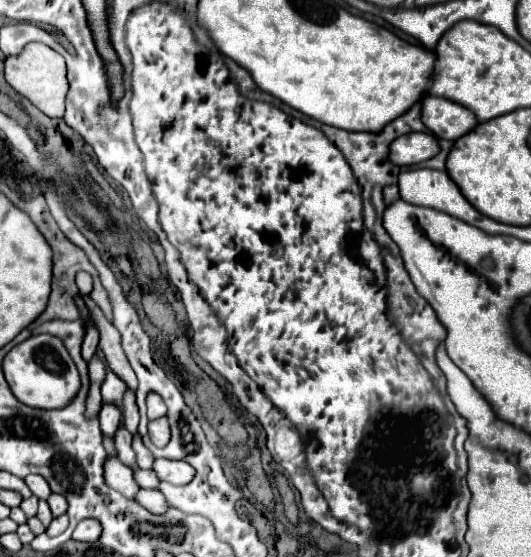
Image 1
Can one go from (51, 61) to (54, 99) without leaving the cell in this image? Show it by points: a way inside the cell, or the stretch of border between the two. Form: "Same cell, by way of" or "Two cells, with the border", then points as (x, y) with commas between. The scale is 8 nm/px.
Same cell, by way of (51, 80)

